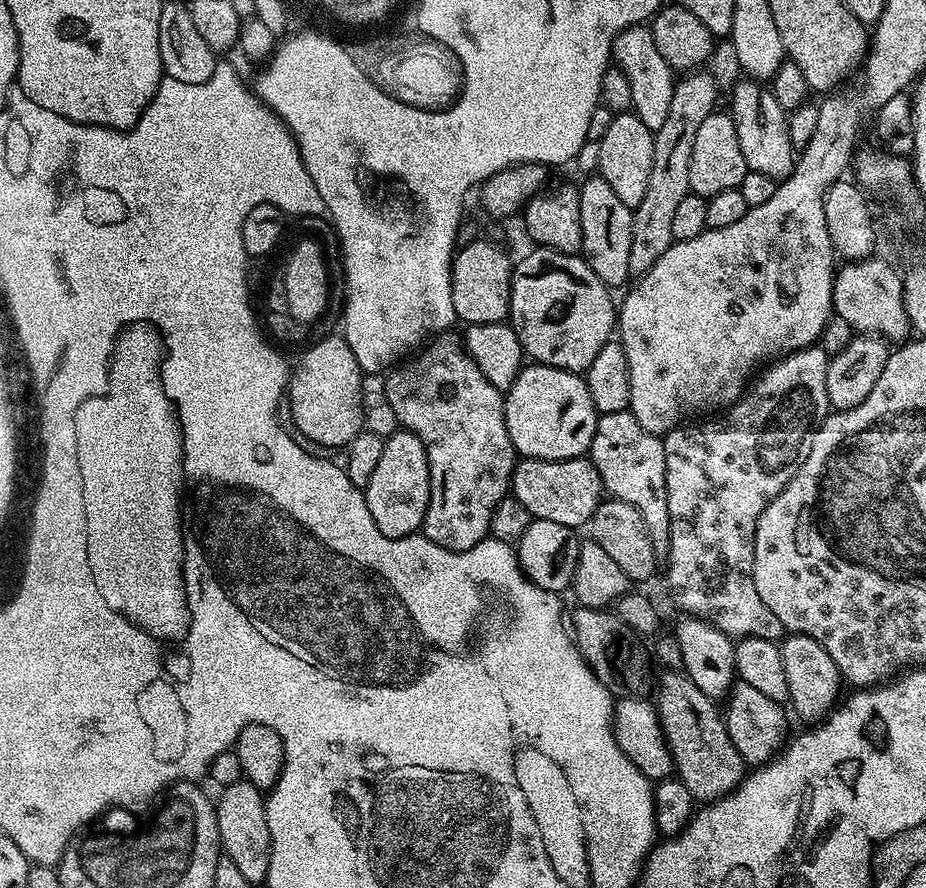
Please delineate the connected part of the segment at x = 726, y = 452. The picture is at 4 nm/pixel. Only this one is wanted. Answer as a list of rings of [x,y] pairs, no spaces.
[[[819,346],[781,356],[769,363],[751,381],[744,395],[723,414],[685,423],[663,437],[666,502],[670,510],[666,561],[668,588],[672,591],[673,602],[681,608],[681,613],[708,620],[727,636],[757,636],[779,641],[785,635],[786,629],[782,622],[778,622],[775,614],[770,614],[766,602],[758,598],[758,586],[754,586],[752,563],[756,523],[762,510],[766,510],[766,506],[790,482],[790,478],[794,478],[802,462],[806,462],[806,454],[810,454],[810,446],[814,442],[814,429],[829,414],[830,405],[826,394],[829,359]]]

